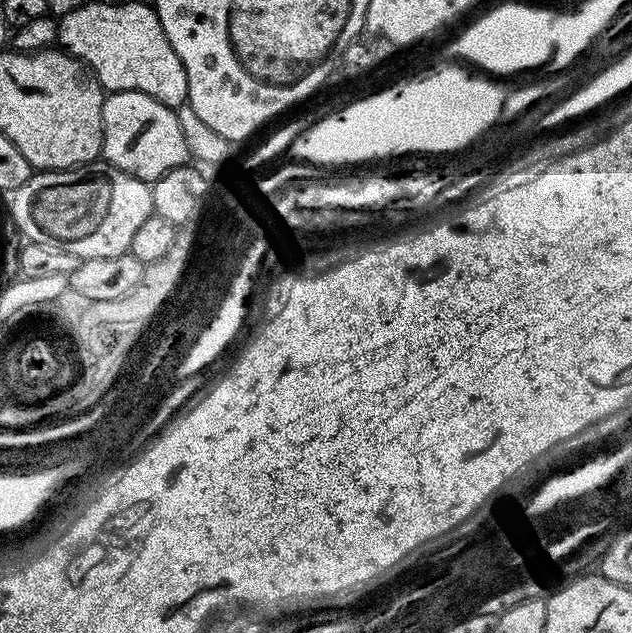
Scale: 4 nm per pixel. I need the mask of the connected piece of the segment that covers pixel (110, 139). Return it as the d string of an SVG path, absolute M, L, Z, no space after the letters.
M111 92L102 101L102 156L105 163L136 178L153 182L168 170L183 167L188 153L178 113L139 92Z

